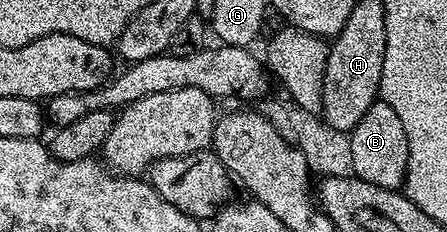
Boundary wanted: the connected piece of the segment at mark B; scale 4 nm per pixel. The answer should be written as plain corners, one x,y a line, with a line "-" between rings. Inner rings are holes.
376,99
369,111
361,115
361,123
350,131
349,148
353,150
354,176
365,179
365,183
377,183
377,187
396,191
404,188
409,167
409,139
397,111
389,103

